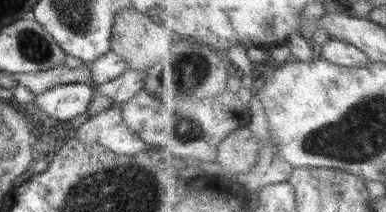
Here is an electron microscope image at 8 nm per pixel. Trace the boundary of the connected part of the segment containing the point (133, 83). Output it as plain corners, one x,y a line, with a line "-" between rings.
127,69
108,83
94,85
95,92
98,95
113,99
114,104
119,106
144,90
143,85
146,74
146,70

